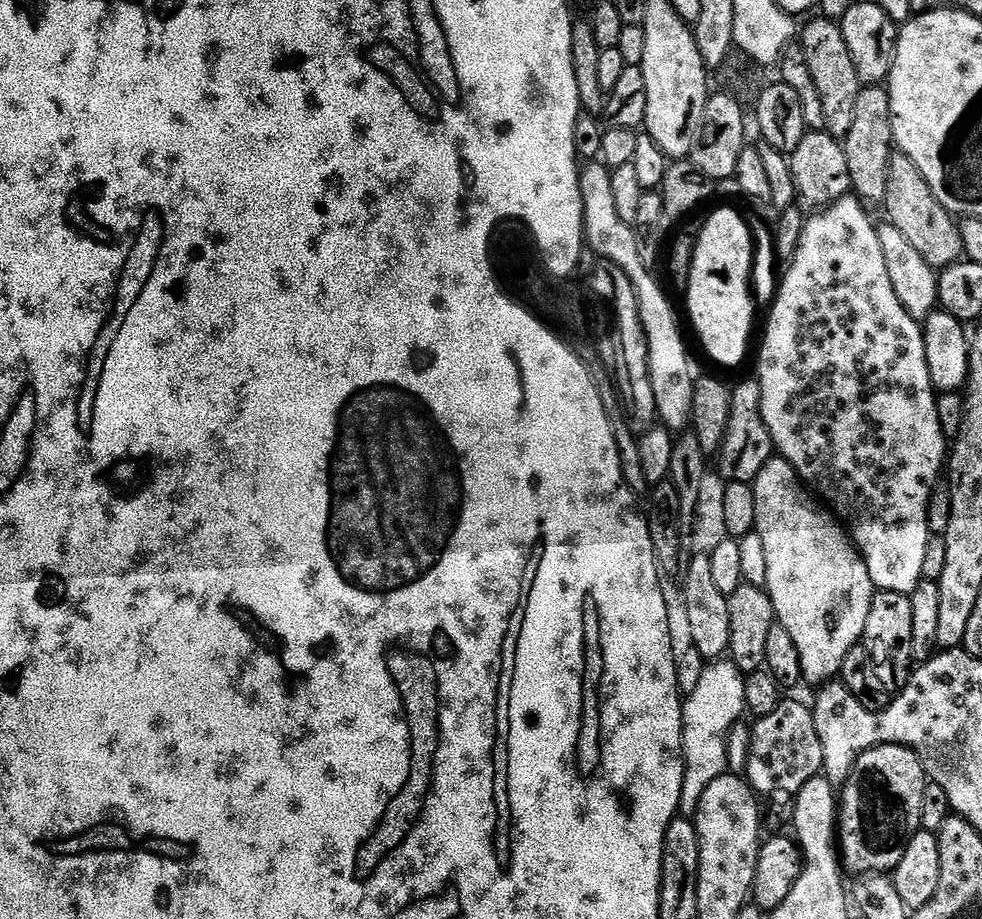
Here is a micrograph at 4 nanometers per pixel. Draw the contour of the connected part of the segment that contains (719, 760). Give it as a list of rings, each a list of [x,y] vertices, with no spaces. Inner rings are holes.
[[[724,662],[719,666],[708,666],[696,680],[692,693],[687,693],[684,706],[684,777],[680,795],[679,815],[695,817],[702,802],[702,794],[718,777],[725,775],[728,768],[728,740],[724,735],[736,724],[736,719],[745,715],[745,677],[735,664]]]

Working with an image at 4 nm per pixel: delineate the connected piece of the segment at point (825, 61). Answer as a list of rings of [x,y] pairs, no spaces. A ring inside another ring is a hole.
[[[835,19],[812,20],[805,28],[803,25],[802,36],[803,32],[802,59],[809,68],[814,86],[818,90],[818,96],[822,100],[822,111],[825,118],[824,132],[842,142],[846,134],[850,134],[850,126],[854,122],[854,106],[858,103],[858,94],[862,87],[858,78],[858,70],[854,70],[854,58],[850,58],[846,38],[842,38],[842,30]]]

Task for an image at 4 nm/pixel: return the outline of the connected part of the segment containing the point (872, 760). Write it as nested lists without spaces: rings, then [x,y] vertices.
[[[883,744],[878,748],[863,753],[852,770],[858,794],[860,820],[862,821],[862,837],[864,848],[872,853],[875,860],[892,860],[898,866],[902,862],[902,854],[906,854],[906,846],[922,830],[920,824],[924,820],[924,784],[926,777],[919,756],[910,748],[901,744]]]

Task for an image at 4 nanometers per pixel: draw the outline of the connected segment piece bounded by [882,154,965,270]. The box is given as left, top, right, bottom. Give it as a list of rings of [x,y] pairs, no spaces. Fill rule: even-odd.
[[[893,155],[882,211],[888,215],[885,216],[887,223],[893,224],[905,236],[906,242],[918,250],[920,257],[931,268],[947,270],[965,259],[957,217],[947,212],[938,198],[934,198],[934,190],[930,190],[926,178],[922,178],[922,170],[918,170],[918,166],[914,166],[906,155]]]

